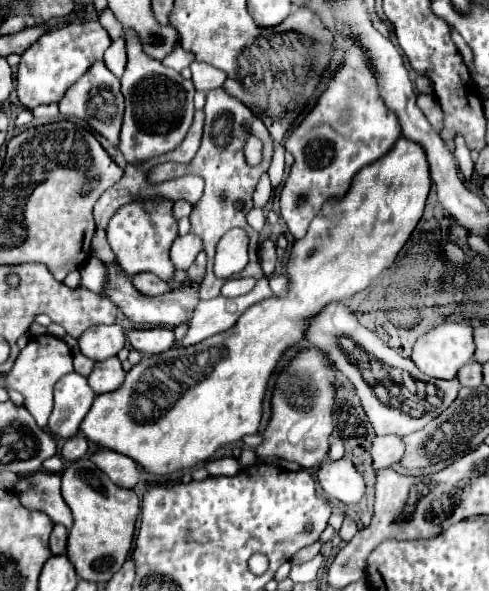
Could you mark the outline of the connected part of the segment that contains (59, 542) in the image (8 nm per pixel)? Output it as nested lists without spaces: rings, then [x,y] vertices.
[[[54,525],[52,535],[50,535],[50,549],[52,549],[52,553],[54,555],[64,555],[66,541],[68,541],[68,529],[64,525]]]

